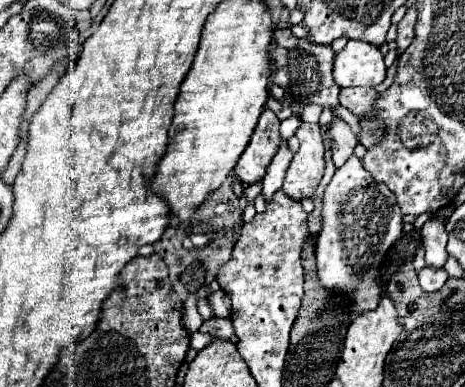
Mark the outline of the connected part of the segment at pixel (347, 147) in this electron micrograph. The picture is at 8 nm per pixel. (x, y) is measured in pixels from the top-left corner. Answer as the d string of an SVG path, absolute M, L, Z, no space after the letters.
M333 119L331 127L329 127L329 137L331 137L333 163L339 169L353 155L355 145L357 145L357 137L351 131L351 127L347 123L343 123L341 119Z

